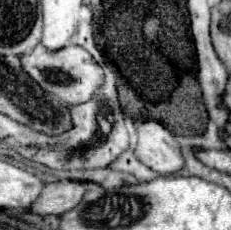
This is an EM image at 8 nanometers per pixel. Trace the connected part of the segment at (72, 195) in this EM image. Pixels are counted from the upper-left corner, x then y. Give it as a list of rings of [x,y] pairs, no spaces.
[[[53,182],[45,184],[39,198],[29,206],[33,214],[63,214],[75,208],[87,190],[85,182]]]

